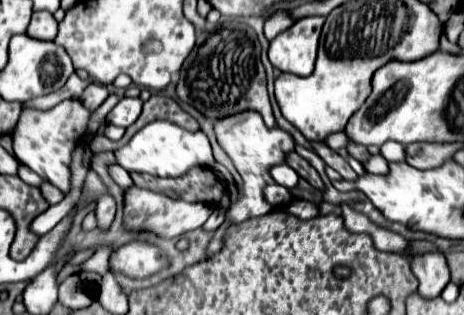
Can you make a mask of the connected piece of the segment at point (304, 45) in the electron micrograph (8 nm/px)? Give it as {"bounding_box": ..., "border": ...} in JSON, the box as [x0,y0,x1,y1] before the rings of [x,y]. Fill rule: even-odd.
{"bounding_box":[269,16,323,76],"border":[[[307,16],[277,34],[269,46],[269,60],[281,72],[307,76],[313,72],[323,16]]]}

